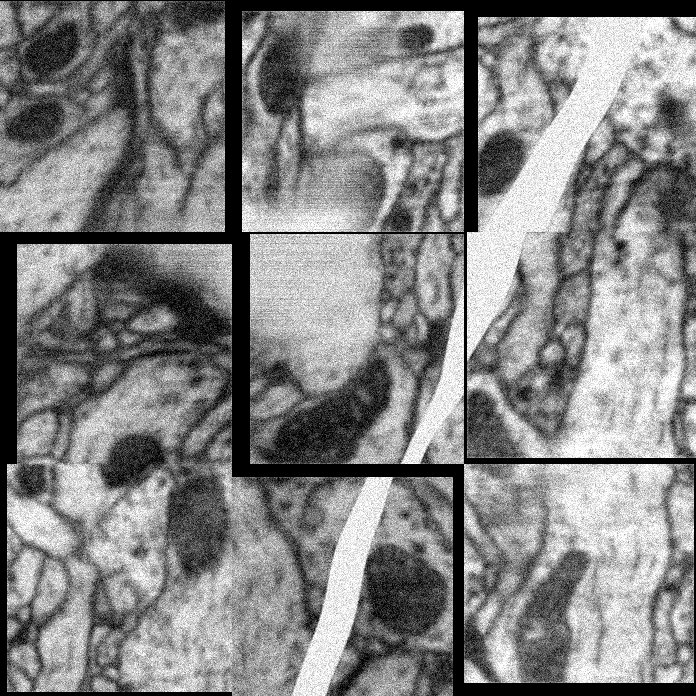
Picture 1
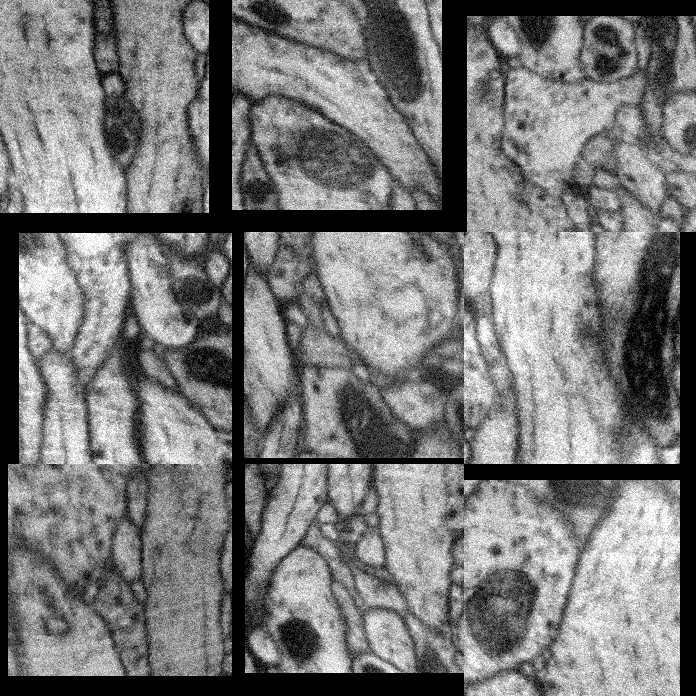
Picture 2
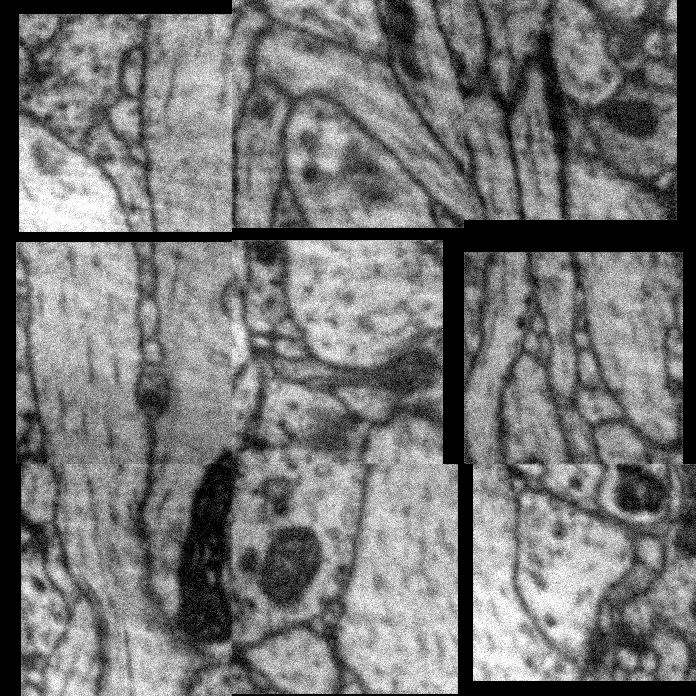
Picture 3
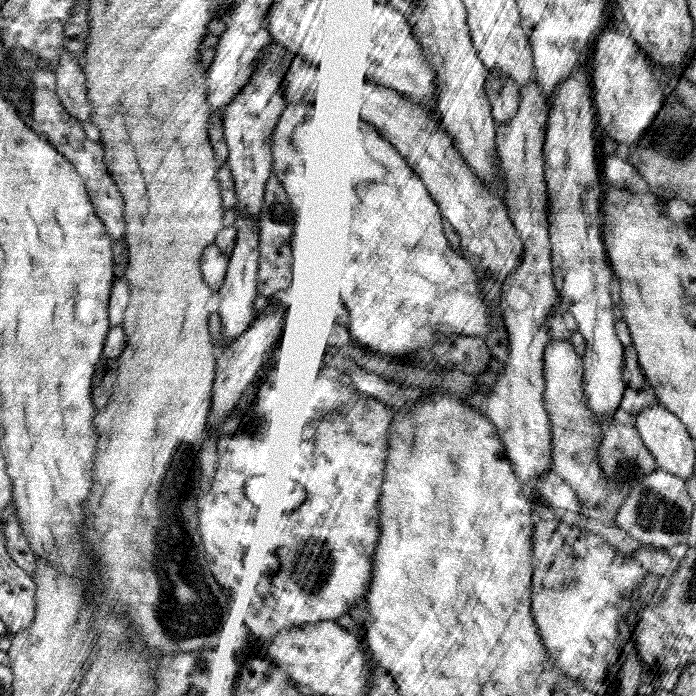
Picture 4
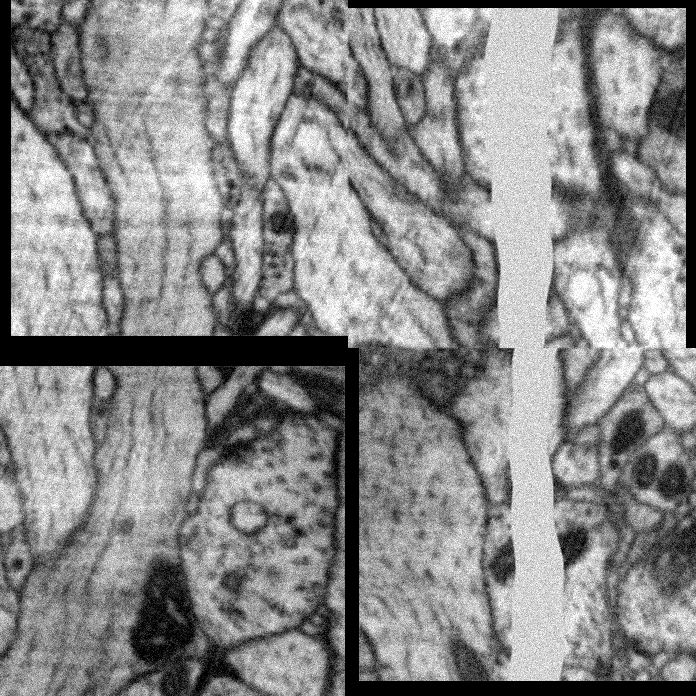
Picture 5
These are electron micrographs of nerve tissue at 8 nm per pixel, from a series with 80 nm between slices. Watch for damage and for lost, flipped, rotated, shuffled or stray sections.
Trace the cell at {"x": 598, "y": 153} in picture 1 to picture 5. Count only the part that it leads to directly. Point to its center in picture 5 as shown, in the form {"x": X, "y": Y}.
{"x": 66, "y": 46}

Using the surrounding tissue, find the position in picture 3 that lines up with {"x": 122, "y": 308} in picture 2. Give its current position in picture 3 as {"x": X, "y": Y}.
{"x": 537, "y": 52}

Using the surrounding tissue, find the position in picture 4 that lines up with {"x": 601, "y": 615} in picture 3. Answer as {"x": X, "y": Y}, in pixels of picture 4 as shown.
{"x": 621, "y": 634}

